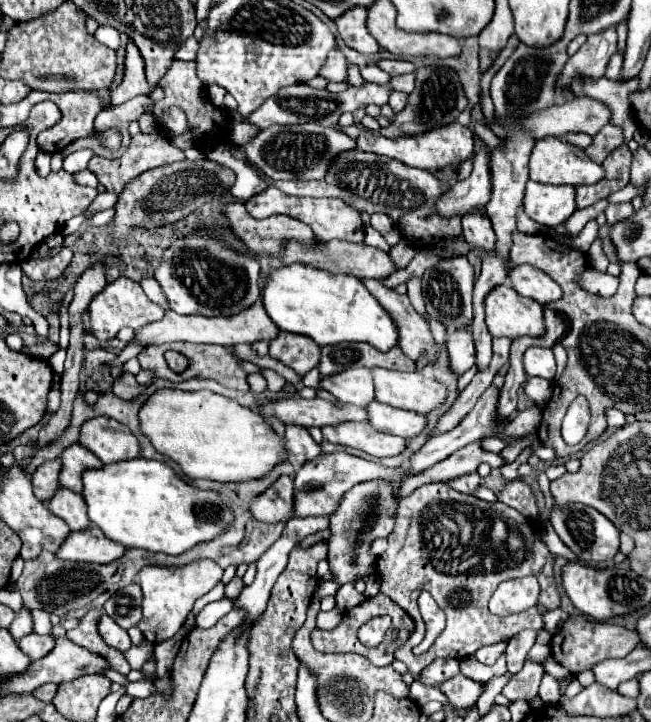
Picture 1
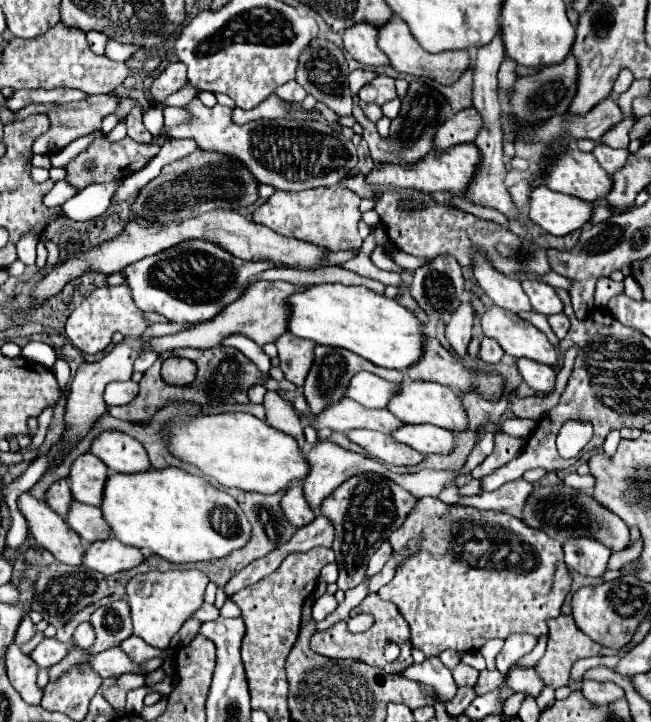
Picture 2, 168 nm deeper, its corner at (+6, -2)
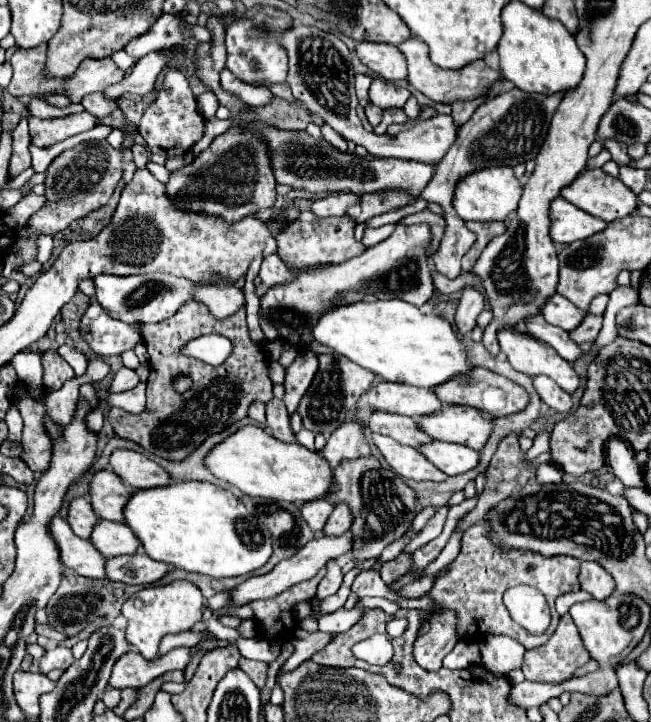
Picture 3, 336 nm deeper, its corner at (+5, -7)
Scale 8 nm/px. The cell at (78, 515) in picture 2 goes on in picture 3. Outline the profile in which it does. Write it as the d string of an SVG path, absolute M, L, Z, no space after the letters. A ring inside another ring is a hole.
M100 520L90 540L106 558L130 556L140 548L140 540L132 536L132 530L126 524L116 524L110 520Z

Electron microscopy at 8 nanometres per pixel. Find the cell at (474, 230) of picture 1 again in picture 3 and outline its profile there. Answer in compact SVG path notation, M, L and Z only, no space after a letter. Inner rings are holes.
M542 314L534 316L530 320L526 320L524 324L524 332L528 332L530 336L546 342L548 346L552 346L564 360L568 362L576 362L578 358L582 358L586 352L568 336L568 332L564 332L562 328L556 328L552 324L548 324Z

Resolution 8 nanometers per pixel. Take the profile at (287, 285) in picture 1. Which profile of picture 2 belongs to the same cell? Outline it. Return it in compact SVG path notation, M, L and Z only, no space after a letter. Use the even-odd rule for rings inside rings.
M319 283L287 297L287 305L291 311L287 331L299 339L309 339L317 345L349 349L363 359L387 369L405 371L421 357L421 321L395 299L387 299L385 295L369 291L367 287Z

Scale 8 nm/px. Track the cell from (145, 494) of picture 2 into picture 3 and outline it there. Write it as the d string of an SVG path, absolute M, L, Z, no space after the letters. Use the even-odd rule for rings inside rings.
M174 482L164 488L140 490L130 498L124 516L152 560L188 572L212 578L244 576L262 568L272 556L272 536L268 528L264 528L232 492L210 482Z

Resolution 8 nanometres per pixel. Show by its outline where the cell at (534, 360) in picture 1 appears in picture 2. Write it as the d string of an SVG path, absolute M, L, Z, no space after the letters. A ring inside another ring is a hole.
M517 359L517 369L523 381L539 393L549 393L555 385L555 371L543 363L535 363L533 359Z

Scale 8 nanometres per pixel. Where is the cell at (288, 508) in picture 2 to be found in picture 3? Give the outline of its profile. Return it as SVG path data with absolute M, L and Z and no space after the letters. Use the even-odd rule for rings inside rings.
M316 500L316 502L304 504L300 514L314 532L318 532L318 530L322 532L322 528L324 528L328 516L332 514L332 510L334 510L334 504L330 504L328 500Z

